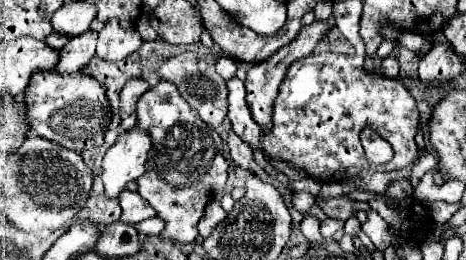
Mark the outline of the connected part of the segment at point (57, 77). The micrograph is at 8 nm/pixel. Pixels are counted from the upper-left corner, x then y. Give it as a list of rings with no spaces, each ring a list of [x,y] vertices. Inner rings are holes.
[[[40,71],[30,79],[30,87],[24,91],[24,103],[28,111],[30,129],[42,139],[50,139],[66,149],[84,151],[96,147],[104,139],[104,131],[110,121],[110,105],[104,95],[104,87],[82,73],[60,75],[58,71]]]

